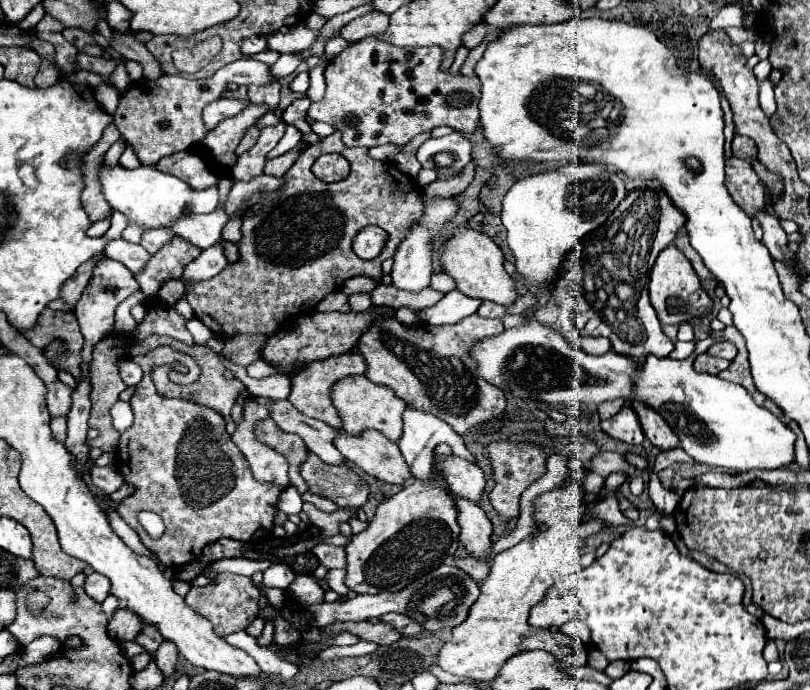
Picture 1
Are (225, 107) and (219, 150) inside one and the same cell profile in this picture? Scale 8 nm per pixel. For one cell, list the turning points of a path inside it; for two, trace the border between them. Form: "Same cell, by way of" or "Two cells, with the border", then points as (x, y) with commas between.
Two cells, with the border (209, 131), (216, 128), (220, 122), (243, 112), (245, 105), (248, 105), (249, 102)

